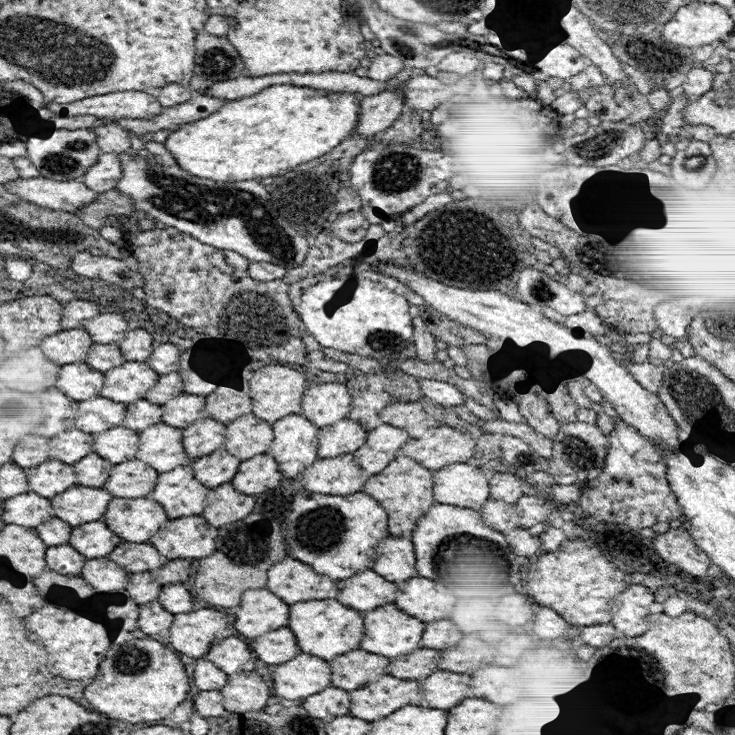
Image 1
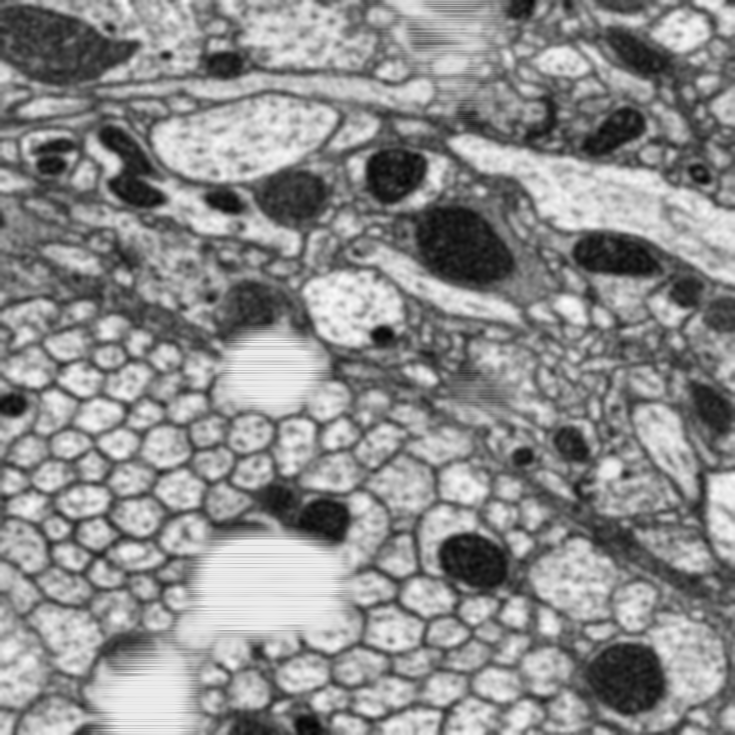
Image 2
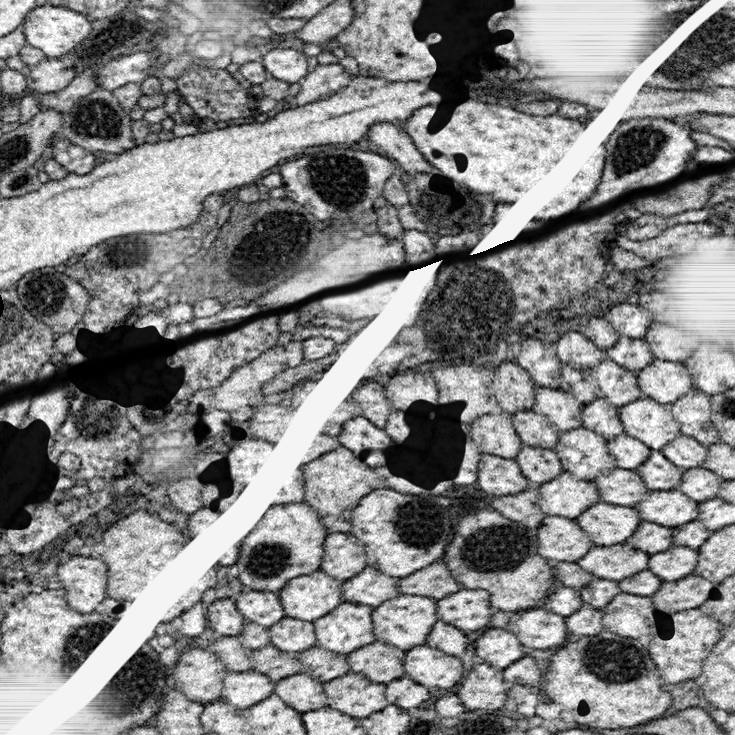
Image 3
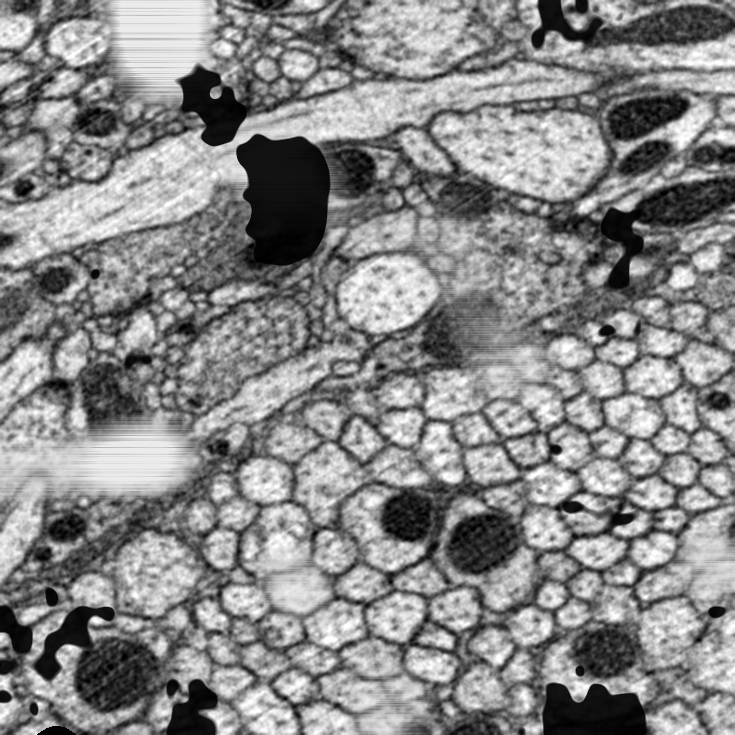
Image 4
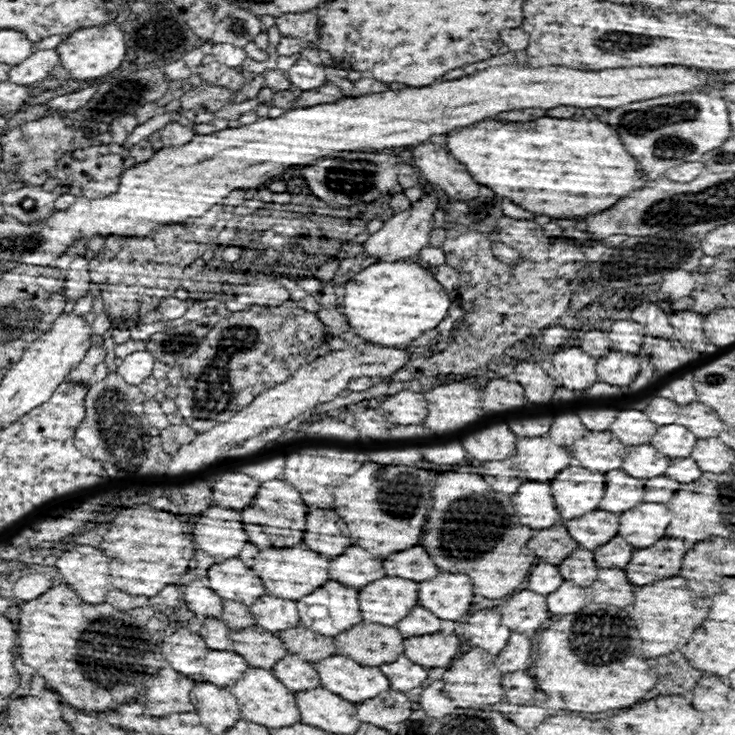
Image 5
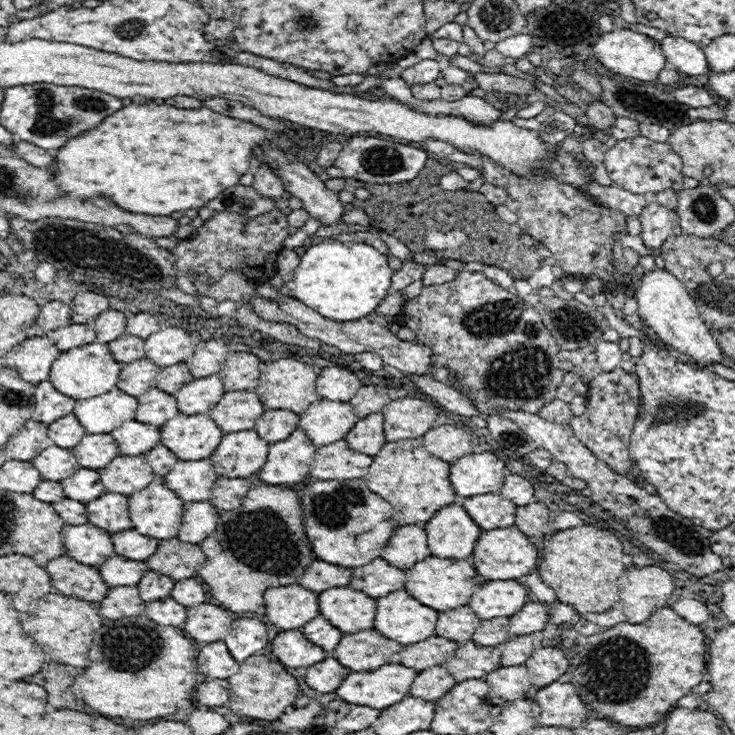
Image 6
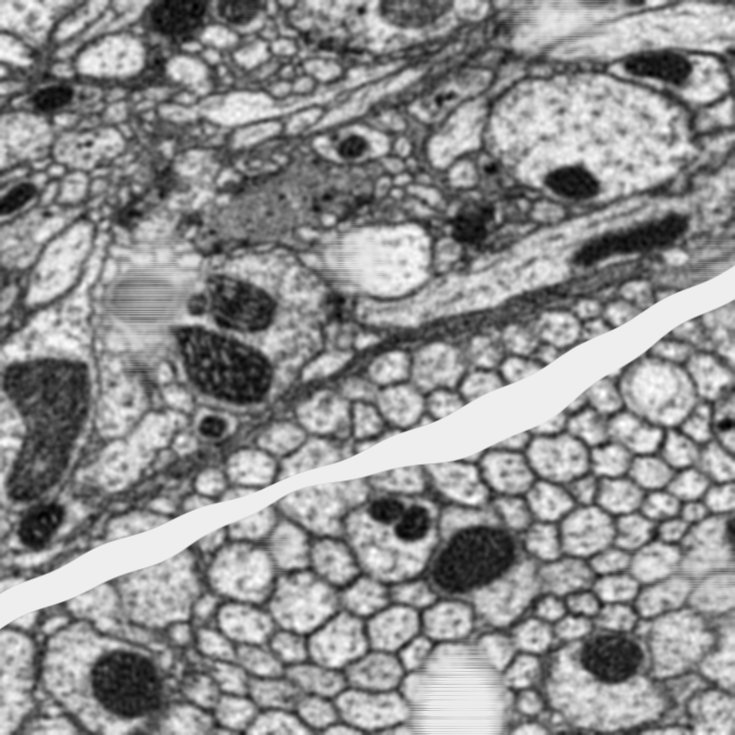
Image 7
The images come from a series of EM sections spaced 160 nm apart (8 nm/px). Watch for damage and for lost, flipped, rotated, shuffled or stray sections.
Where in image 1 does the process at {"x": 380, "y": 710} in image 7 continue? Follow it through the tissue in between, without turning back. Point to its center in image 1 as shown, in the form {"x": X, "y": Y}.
{"x": 386, "y": 694}

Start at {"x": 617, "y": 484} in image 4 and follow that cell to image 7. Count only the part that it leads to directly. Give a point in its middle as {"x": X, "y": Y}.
{"x": 618, "y": 495}

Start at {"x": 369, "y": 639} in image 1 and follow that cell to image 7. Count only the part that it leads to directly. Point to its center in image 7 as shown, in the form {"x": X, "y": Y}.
{"x": 341, "y": 642}

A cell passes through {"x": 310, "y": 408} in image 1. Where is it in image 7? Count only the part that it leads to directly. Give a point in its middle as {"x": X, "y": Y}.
{"x": 393, "y": 367}

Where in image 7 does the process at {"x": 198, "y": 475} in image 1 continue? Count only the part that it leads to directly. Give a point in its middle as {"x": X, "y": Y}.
{"x": 560, "y": 460}

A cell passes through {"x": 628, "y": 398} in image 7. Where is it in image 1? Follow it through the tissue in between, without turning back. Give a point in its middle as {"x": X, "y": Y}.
{"x": 80, "y": 381}

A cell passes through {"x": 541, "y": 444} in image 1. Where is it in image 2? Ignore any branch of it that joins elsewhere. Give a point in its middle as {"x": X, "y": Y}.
{"x": 469, "y": 416}

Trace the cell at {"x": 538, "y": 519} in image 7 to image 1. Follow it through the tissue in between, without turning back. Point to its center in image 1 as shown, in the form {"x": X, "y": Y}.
{"x": 177, "y": 491}

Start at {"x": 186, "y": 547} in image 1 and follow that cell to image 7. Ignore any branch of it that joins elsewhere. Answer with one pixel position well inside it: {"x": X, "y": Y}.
{"x": 543, "y": 540}

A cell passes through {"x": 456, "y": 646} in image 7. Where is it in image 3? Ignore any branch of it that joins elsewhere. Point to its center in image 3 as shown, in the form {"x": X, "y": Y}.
{"x": 429, "y": 668}

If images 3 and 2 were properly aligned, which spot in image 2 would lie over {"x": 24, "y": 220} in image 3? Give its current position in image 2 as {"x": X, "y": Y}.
{"x": 702, "y": 218}

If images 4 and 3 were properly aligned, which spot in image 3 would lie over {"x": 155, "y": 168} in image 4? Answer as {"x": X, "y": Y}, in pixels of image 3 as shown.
{"x": 147, "y": 169}

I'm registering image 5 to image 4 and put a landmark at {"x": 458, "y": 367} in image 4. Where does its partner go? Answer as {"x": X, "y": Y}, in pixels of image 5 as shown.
{"x": 464, "y": 388}

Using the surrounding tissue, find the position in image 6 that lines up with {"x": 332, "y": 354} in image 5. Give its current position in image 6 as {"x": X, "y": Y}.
{"x": 406, "y": 338}

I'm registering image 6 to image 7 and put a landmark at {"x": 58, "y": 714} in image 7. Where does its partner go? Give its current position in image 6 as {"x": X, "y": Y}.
{"x": 681, "y": 703}

